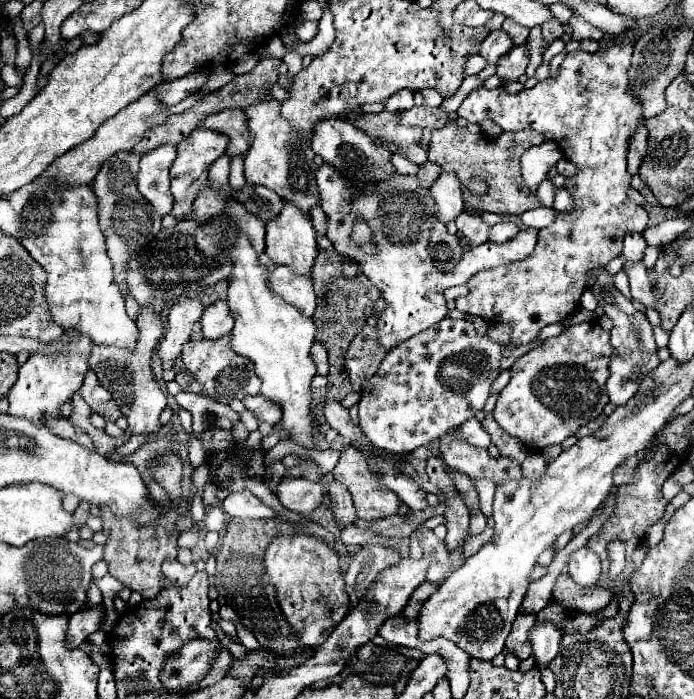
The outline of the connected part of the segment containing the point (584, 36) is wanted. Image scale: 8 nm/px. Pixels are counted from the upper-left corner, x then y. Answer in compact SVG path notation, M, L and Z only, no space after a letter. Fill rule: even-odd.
M572 16L570 22L572 26L572 38L574 40L602 40L602 32L598 32L598 28L594 28L592 24L586 24L586 20L582 20L582 16Z

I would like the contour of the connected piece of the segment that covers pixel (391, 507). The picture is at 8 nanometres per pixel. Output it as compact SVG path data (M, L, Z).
M348 446L342 450L342 456L340 456L340 462L336 464L334 468L334 478L340 480L342 484L348 486L350 494L352 494L352 502L354 502L354 508L356 508L356 514L358 518L366 520L366 522L374 522L374 520L380 520L380 518L388 518L392 514L398 514L398 508L402 506L402 500L398 498L396 492L392 492L390 488L386 488L380 480L378 474L374 474L368 464L366 464L366 458L360 450Z

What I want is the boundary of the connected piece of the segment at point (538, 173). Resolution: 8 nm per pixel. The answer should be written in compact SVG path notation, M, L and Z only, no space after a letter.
M546 140L540 146L528 148L522 154L522 178L530 190L536 190L538 184L546 178L548 170L562 158L562 152L552 140Z

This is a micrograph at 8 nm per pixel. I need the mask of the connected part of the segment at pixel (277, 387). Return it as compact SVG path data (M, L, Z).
M210 184L202 186L198 192L198 200L194 200L194 212L186 216L186 220L194 220L196 224L210 226L220 234L220 222L226 222L228 234L232 242L228 248L228 258L232 262L232 272L228 276L228 308L234 316L234 328L230 332L230 346L240 356L246 356L254 362L256 376L262 380L260 394L272 402L282 406L282 428L288 430L290 438L304 446L314 448L316 422L310 412L312 402L312 378L316 374L316 366L310 358L310 348L314 342L316 326L312 318L302 316L294 306L286 304L272 288L270 288L270 270L266 270L256 250L252 248L248 234L240 228L240 224L226 214L228 198L222 198L224 192L214 190Z

